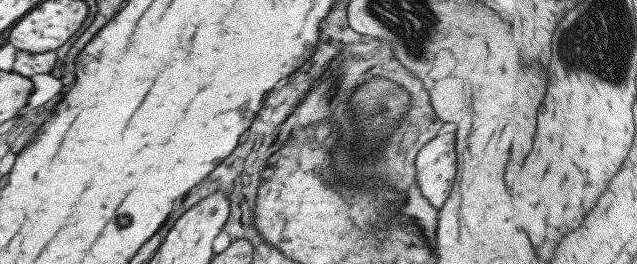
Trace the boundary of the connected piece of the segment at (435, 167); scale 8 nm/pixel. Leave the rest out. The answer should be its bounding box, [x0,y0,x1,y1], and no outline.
[416,134,457,210]

